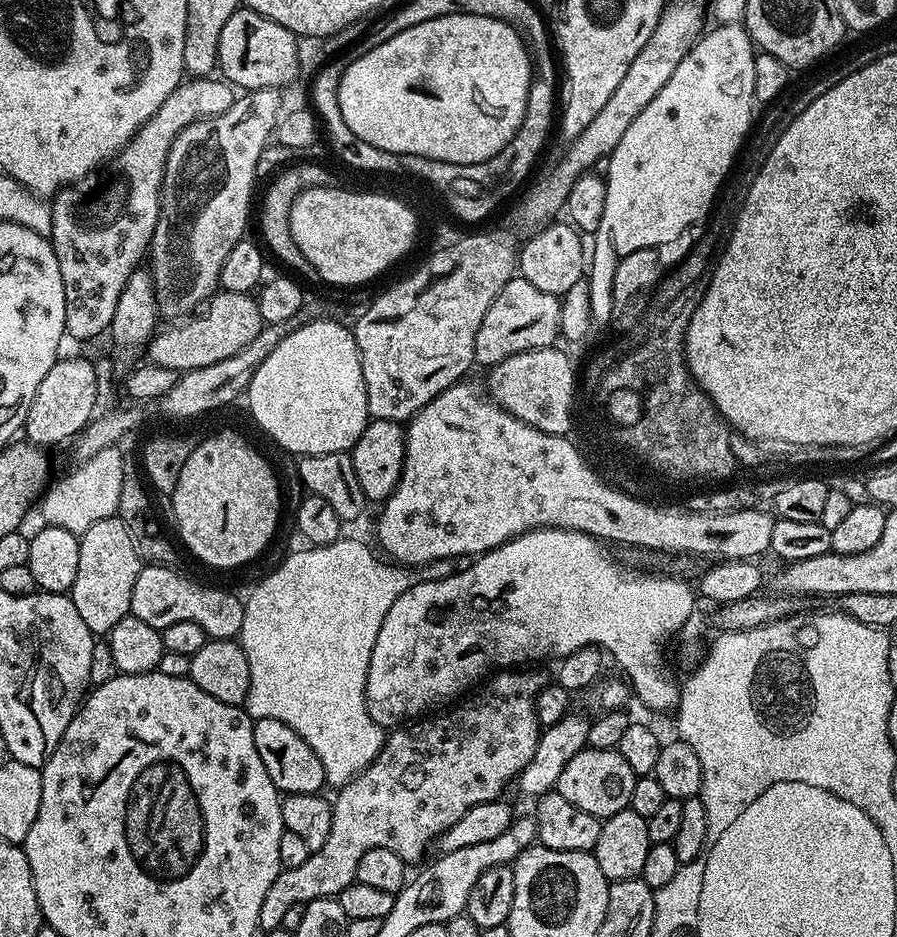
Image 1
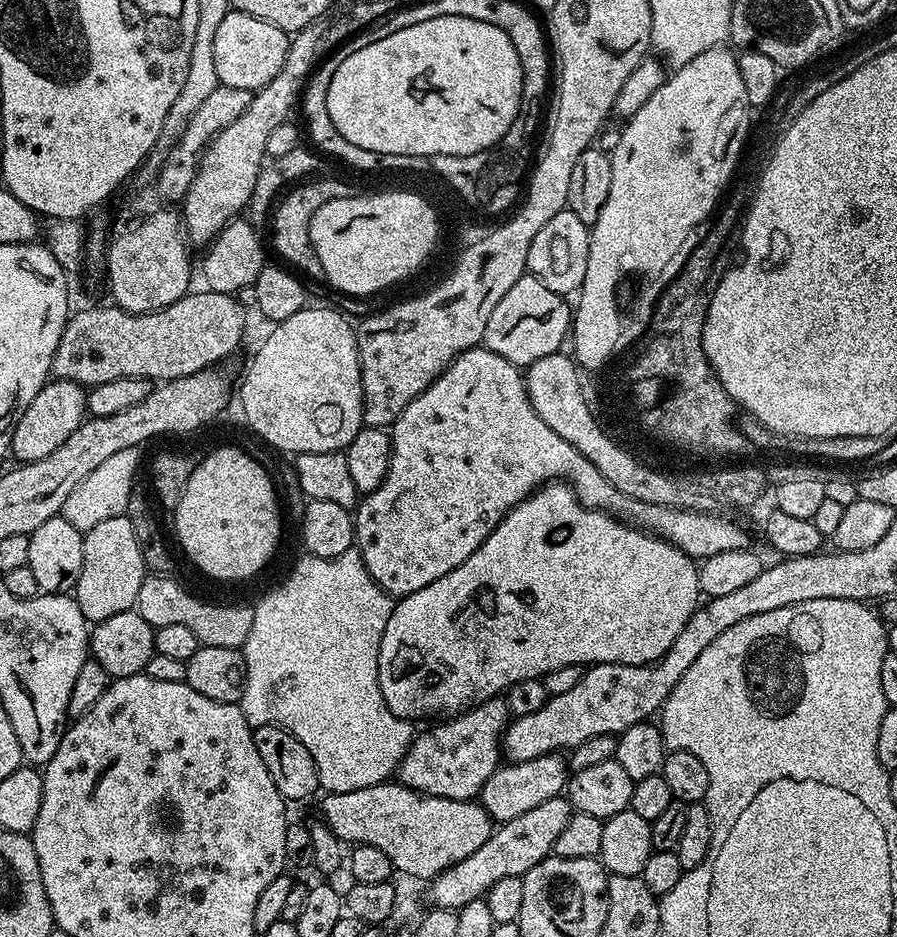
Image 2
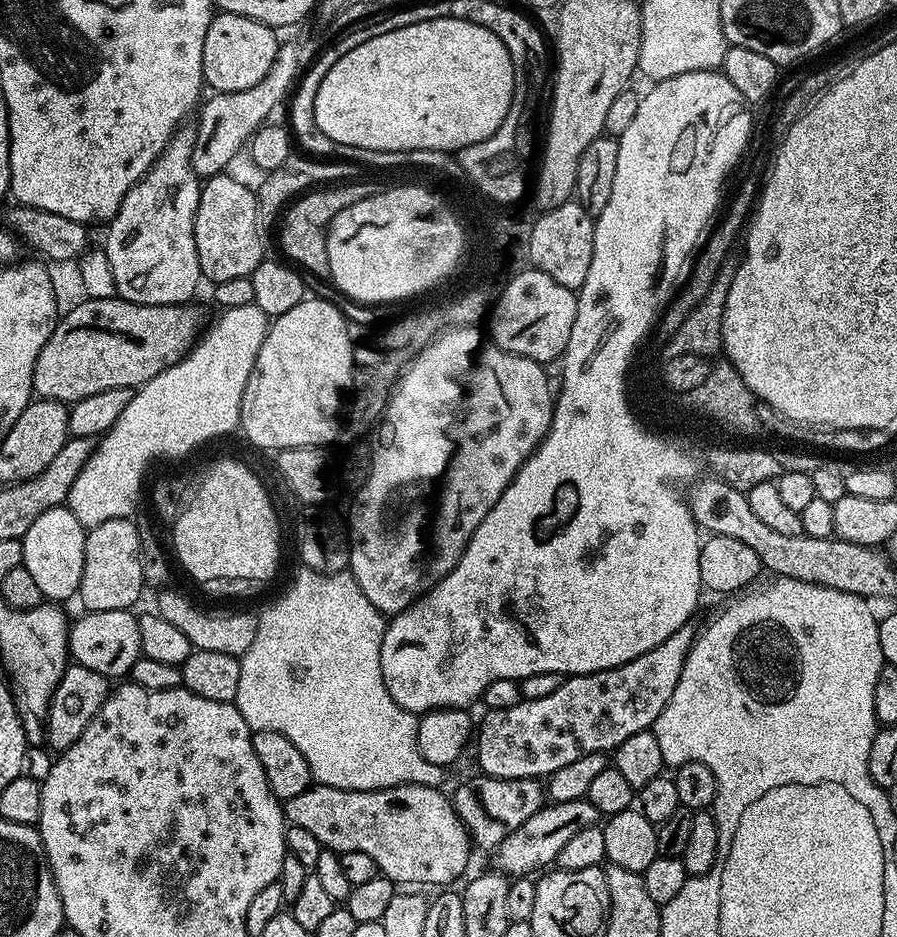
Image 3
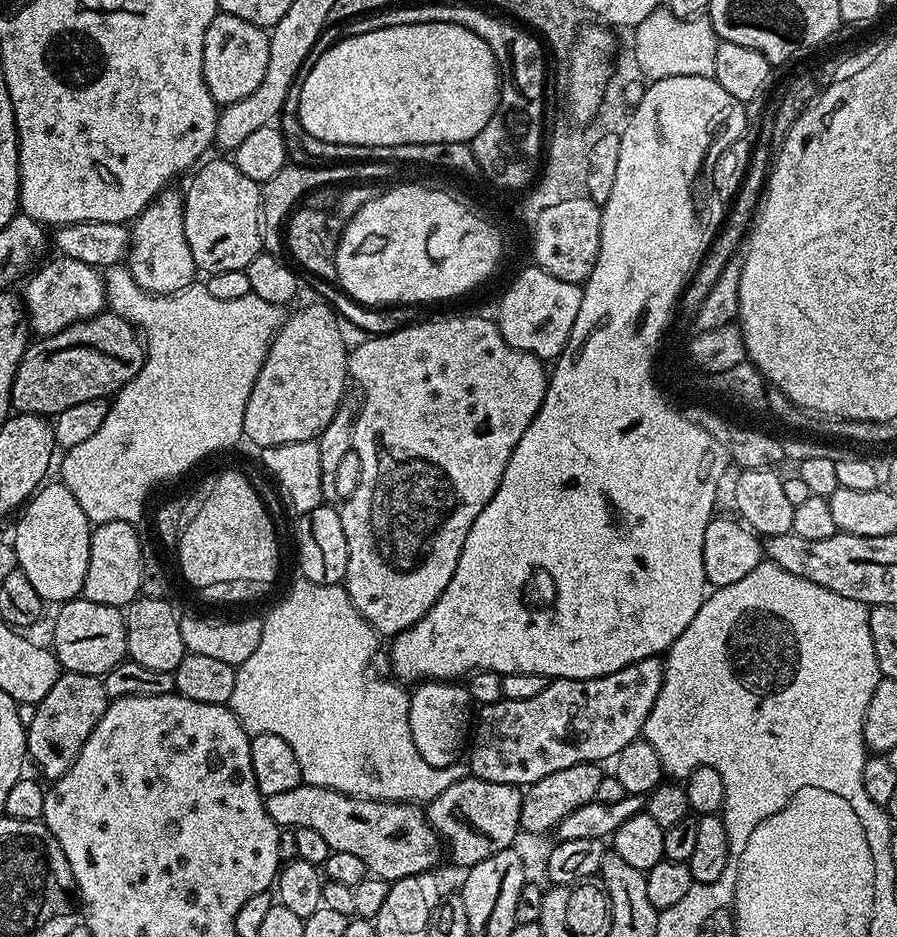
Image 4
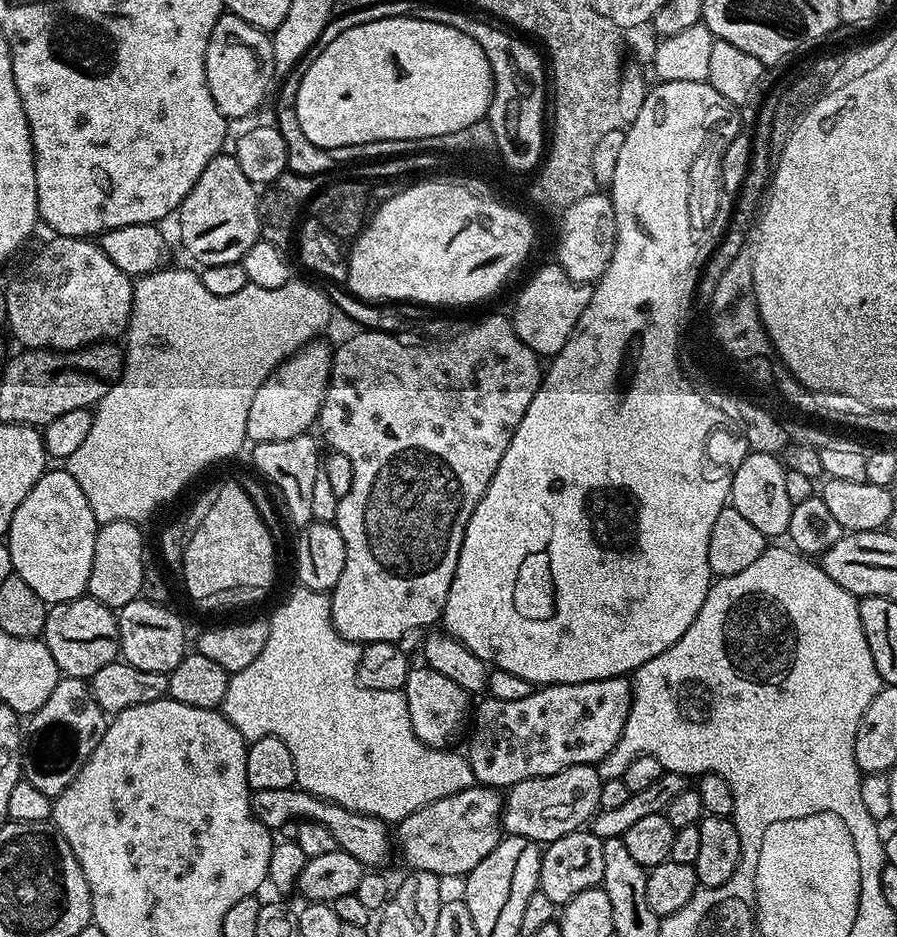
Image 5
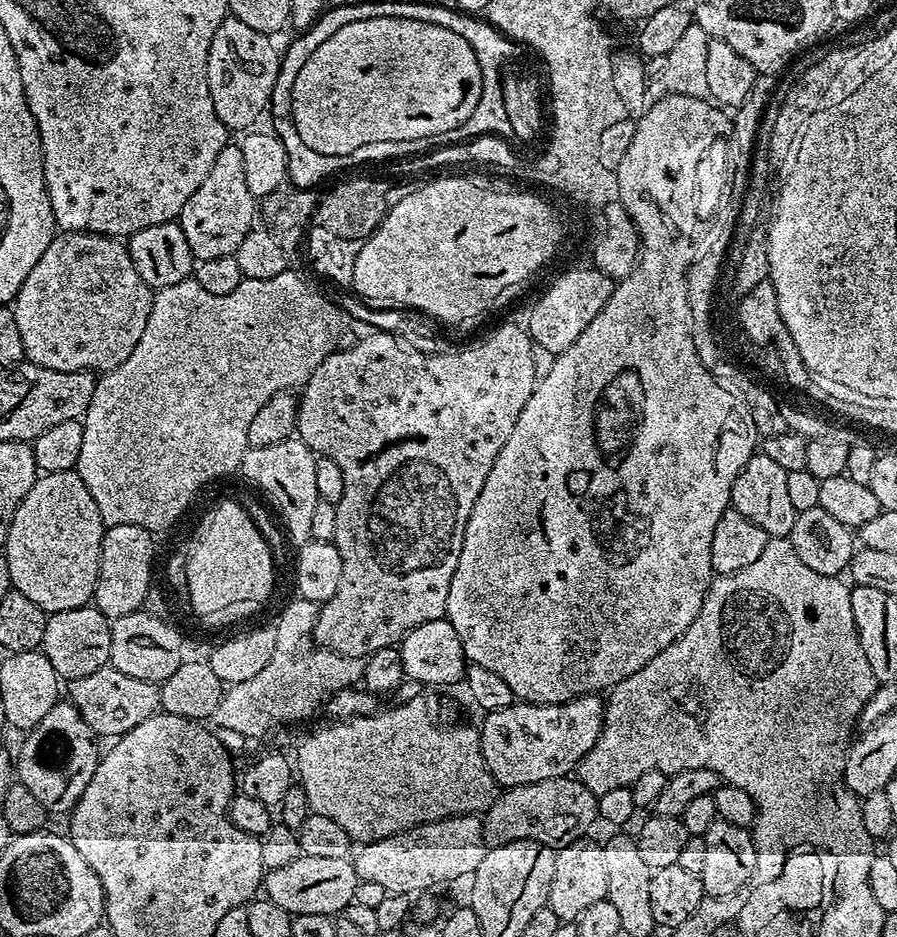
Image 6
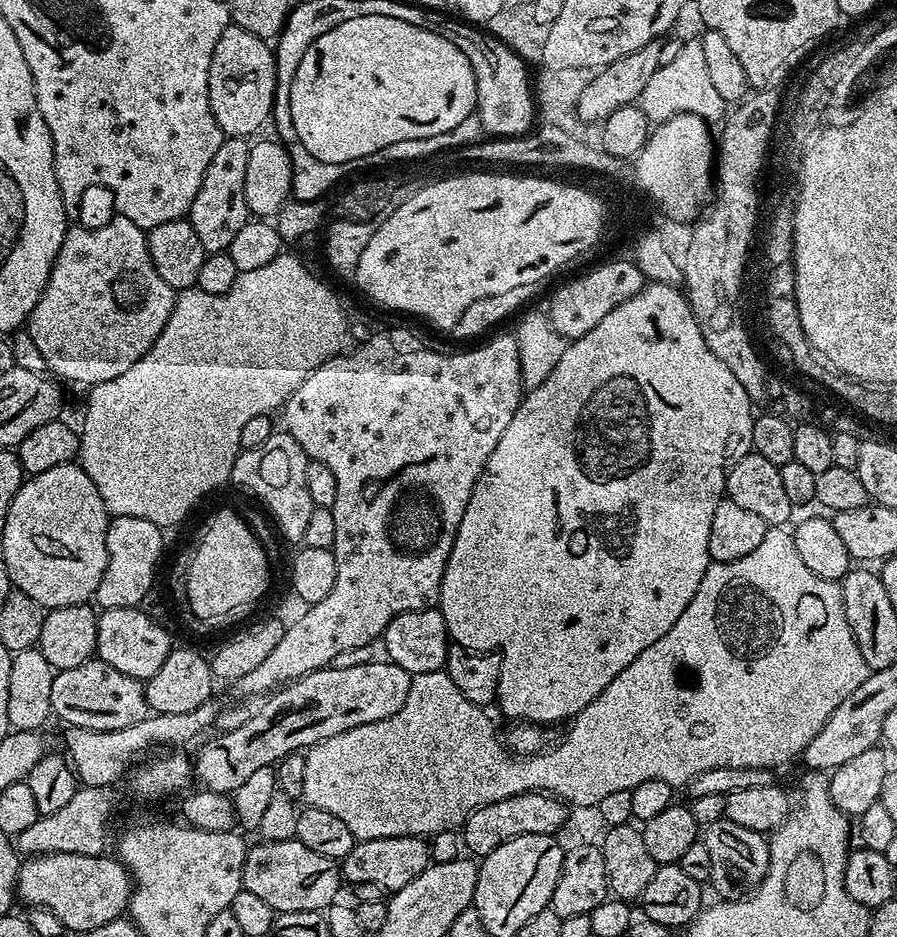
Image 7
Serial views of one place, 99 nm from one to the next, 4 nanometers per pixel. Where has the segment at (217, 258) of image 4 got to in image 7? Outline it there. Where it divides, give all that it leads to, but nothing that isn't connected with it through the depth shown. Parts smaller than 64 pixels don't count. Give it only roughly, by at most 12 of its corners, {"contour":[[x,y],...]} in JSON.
{"contour":[[229,136],[186,217],[205,253],[228,251],[250,219],[250,157]]}

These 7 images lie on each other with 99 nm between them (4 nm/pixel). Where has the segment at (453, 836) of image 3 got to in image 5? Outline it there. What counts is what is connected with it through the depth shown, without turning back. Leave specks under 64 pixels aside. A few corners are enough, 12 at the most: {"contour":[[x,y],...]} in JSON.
{"contour":[[295,787],[255,790],[252,813],[269,830],[322,822],[339,851],[376,870],[390,828]]}

